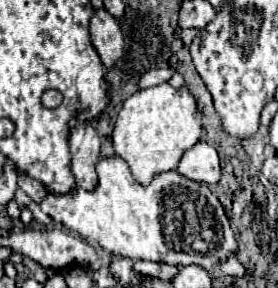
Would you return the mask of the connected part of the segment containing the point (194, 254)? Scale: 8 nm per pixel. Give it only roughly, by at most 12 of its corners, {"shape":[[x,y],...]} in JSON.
{"shape":[[119,156],[41,210],[113,256],[211,270],[239,250],[221,202]]}

